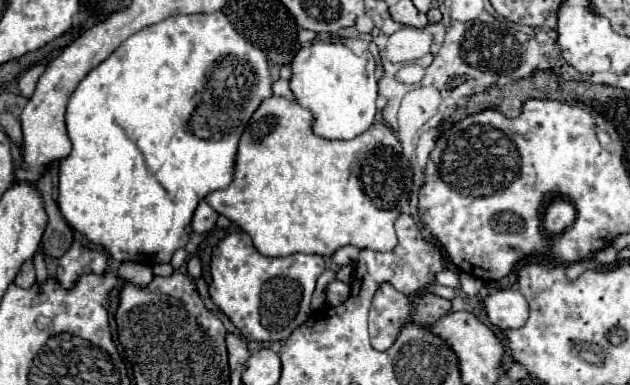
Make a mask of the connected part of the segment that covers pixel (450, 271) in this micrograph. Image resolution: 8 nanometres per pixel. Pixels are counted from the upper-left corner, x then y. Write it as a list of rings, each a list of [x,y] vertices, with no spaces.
[[[446,268],[446,270],[442,270],[442,272],[436,272],[436,274],[434,274],[434,280],[436,280],[438,284],[442,284],[442,286],[450,286],[450,288],[460,286],[454,268]]]

